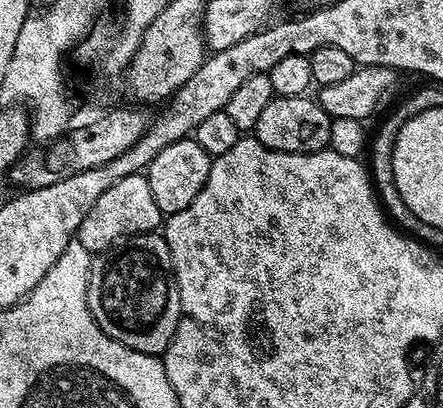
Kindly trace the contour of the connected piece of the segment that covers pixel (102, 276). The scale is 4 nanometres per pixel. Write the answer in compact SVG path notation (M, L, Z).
M157 231L137 233L96 254L87 299L91 315L111 339L140 353L164 354L181 318L179 287L164 236Z

